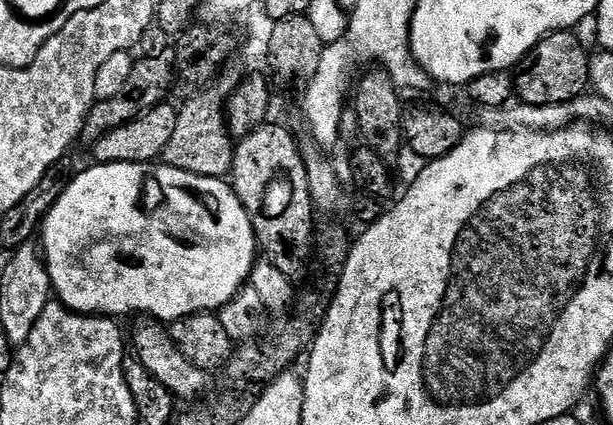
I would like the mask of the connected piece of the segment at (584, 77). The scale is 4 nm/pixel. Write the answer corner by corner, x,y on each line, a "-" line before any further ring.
573,29
555,30
553,34
547,34
532,47
518,63
513,71
515,95
527,106
555,106
571,102
583,97
590,86
590,59
591,51
586,51
586,46
577,38

